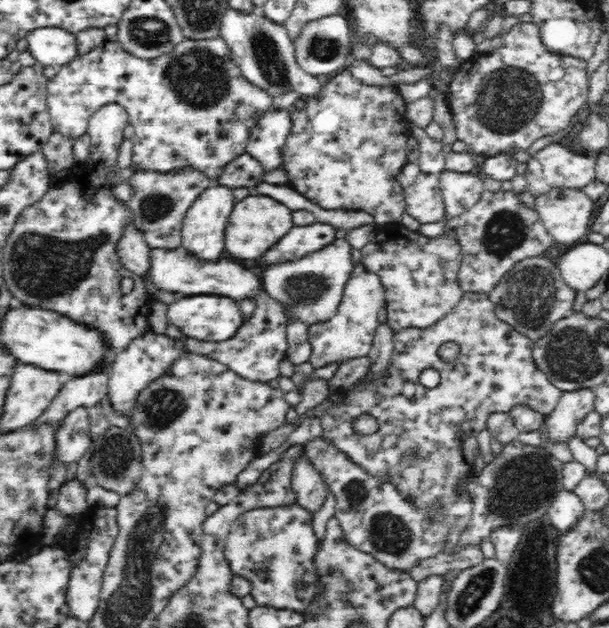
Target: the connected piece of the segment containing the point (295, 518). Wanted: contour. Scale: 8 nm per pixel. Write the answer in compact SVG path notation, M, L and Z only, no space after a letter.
M296 504L248 510L243 513L240 520L245 531L229 532L226 540L225 556L233 572L251 580L253 587L250 593L256 604L304 611L319 592L319 567L315 559L320 546L312 528L313 516Z

